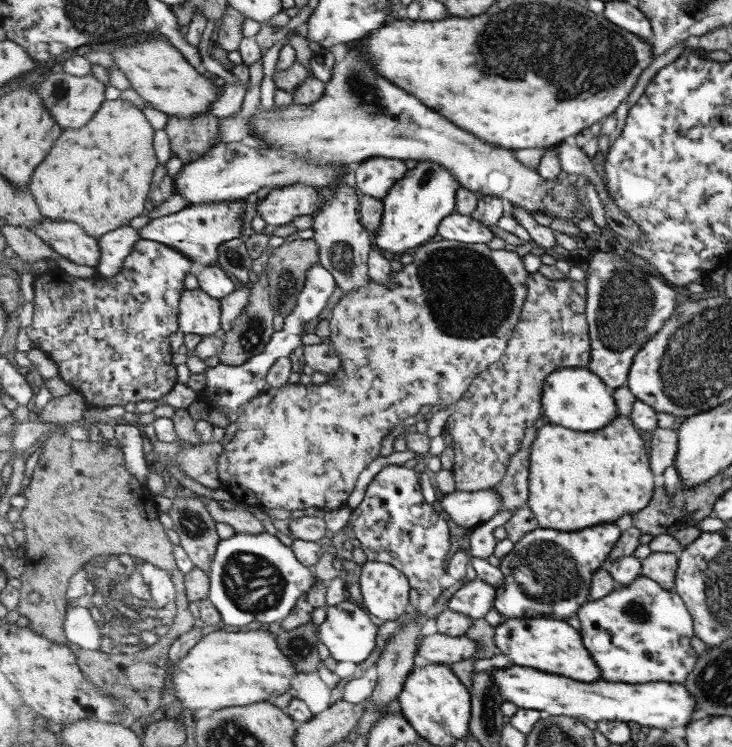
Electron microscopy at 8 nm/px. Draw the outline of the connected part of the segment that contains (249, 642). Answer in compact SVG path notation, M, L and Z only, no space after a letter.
M265 627L252 631L214 629L172 666L172 688L175 696L189 710L221 710L270 701L287 694L291 680L299 670L296 663L280 649L279 638Z

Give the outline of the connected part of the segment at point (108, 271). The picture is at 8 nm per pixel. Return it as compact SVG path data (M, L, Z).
M128 225L104 234L99 239L103 254L96 266L100 276L110 278L119 274L139 239L143 239L139 231Z

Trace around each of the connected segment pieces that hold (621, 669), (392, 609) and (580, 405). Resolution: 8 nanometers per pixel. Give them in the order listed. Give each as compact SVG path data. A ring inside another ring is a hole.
M641 574L631 584L585 603L578 619L584 645L596 659L606 681L634 685L655 681L684 684L698 663L699 655L691 646L696 636L692 613L677 591L665 590L648 575Z
M367 560L361 566L359 583L363 606L378 621L399 620L410 611L412 583L397 567Z
M569 367L556 370L545 383L543 405L548 423L579 432L591 432L611 426L620 414L614 394L616 389L609 388L604 379L589 368Z

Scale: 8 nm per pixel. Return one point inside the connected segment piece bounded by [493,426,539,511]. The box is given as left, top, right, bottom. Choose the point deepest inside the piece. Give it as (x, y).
(515, 489)

